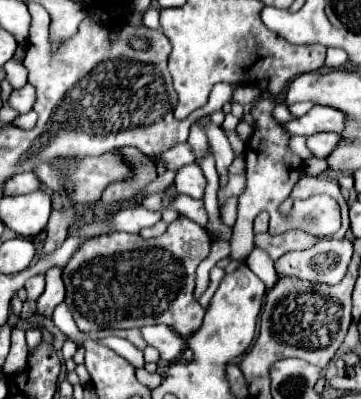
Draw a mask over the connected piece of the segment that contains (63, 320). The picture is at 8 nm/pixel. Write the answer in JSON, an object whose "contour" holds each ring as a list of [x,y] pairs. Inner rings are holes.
{"contour":[[[62,302],[55,308],[51,318],[53,322],[55,322],[55,326],[57,326],[67,338],[71,338],[71,340],[75,340],[75,342],[83,342],[83,340],[87,340],[87,336],[91,336],[91,334],[79,332],[79,328],[75,326],[75,322],[73,322],[73,318],[71,318],[71,312],[69,312],[69,307],[65,302]]]}

